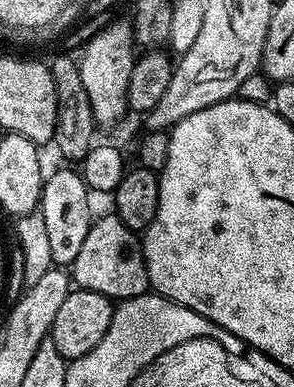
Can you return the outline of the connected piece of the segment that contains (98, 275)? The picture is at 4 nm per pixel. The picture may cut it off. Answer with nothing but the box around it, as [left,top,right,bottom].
[71,212,150,300]

